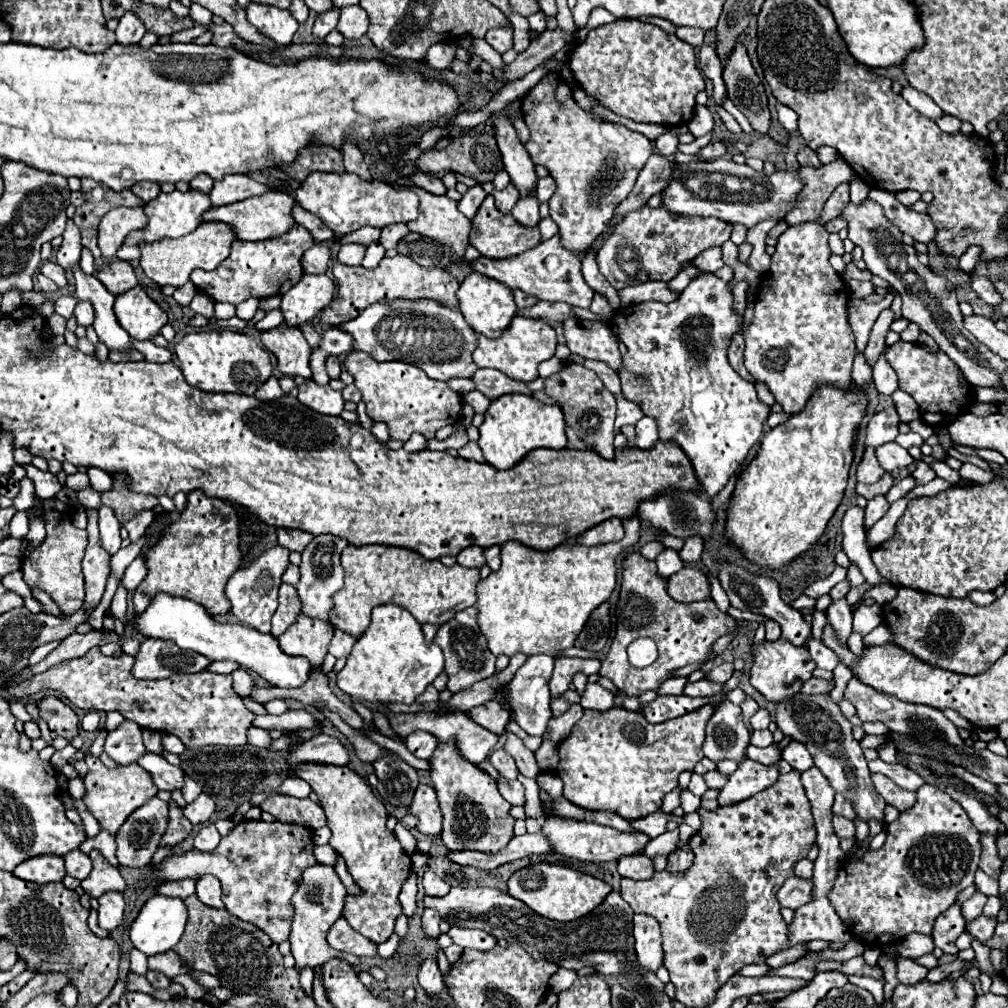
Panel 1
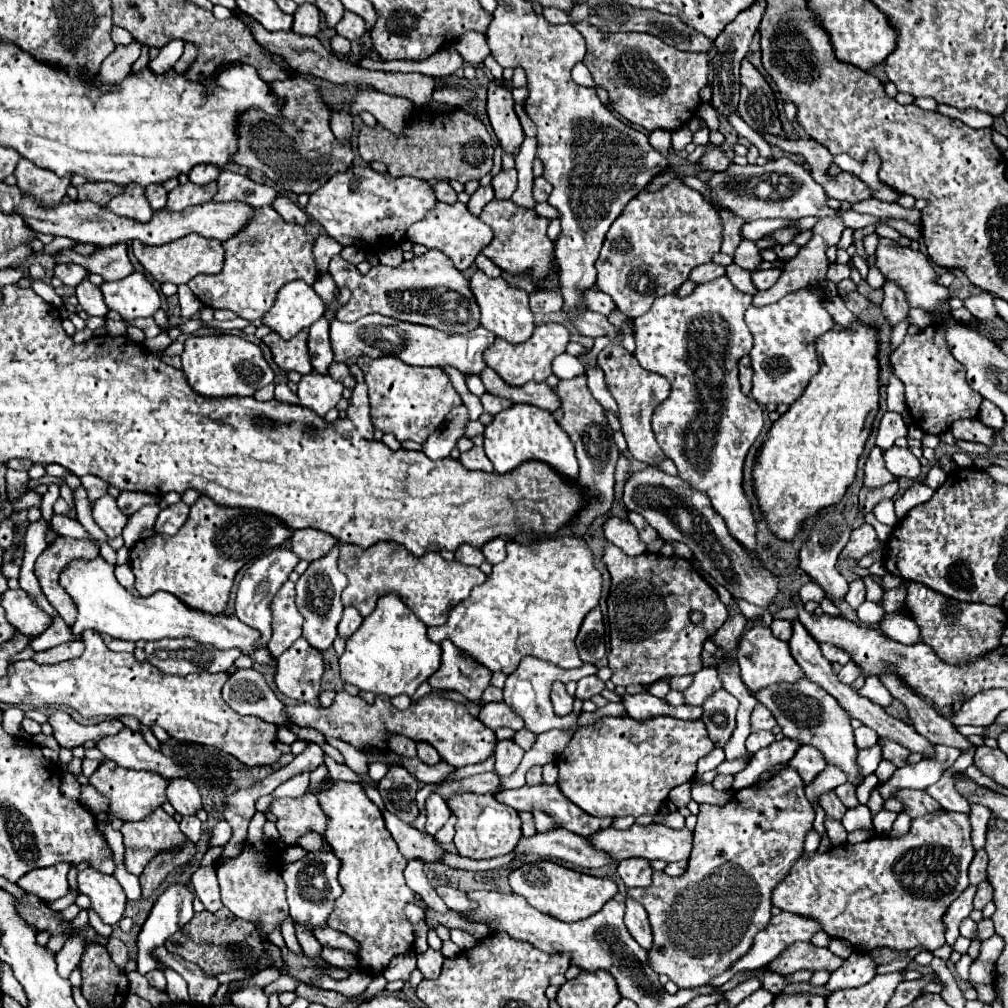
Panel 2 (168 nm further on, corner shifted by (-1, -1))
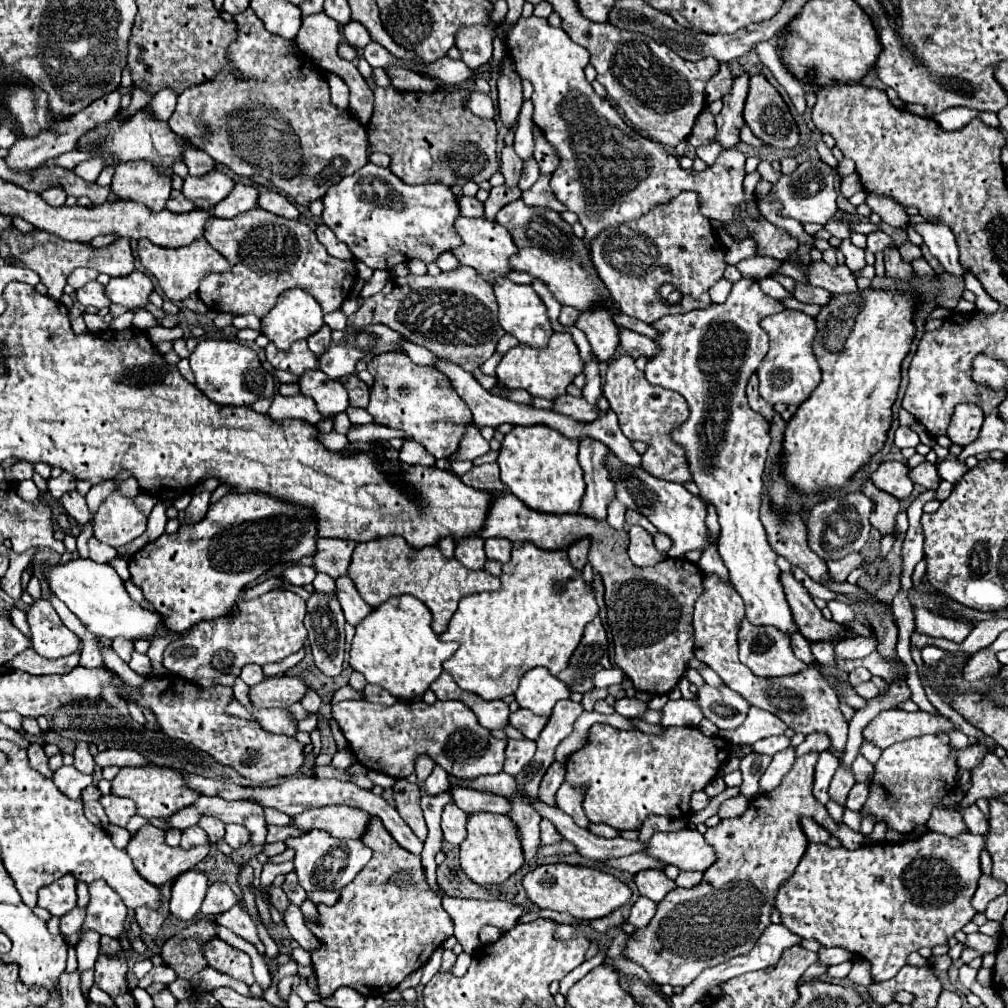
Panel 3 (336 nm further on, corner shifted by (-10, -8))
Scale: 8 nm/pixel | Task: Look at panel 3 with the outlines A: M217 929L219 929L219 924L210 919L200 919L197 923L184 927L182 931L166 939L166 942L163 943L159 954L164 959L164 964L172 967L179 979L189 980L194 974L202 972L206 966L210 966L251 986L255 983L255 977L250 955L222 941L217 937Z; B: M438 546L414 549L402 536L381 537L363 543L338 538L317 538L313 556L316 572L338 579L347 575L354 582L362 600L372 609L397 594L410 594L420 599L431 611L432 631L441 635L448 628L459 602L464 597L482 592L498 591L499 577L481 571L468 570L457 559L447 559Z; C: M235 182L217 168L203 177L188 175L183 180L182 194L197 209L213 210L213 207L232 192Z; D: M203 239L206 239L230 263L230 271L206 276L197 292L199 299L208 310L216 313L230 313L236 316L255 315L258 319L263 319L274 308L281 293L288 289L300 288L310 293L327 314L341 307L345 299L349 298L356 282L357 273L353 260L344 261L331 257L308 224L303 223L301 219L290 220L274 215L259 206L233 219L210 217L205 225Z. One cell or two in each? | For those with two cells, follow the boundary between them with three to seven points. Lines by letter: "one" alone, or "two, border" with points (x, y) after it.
A: two, border (216, 936), (206, 941), (201, 948), (207, 965)
B: two, border (356, 544), (351, 552), (346, 570), (347, 574)
C: one
D: one

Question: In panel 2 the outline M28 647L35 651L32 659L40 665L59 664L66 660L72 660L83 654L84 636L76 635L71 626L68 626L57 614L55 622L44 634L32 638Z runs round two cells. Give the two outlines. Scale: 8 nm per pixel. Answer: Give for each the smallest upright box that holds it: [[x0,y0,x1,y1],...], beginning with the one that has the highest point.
[[28,614,84,652],[32,640,85,665]]

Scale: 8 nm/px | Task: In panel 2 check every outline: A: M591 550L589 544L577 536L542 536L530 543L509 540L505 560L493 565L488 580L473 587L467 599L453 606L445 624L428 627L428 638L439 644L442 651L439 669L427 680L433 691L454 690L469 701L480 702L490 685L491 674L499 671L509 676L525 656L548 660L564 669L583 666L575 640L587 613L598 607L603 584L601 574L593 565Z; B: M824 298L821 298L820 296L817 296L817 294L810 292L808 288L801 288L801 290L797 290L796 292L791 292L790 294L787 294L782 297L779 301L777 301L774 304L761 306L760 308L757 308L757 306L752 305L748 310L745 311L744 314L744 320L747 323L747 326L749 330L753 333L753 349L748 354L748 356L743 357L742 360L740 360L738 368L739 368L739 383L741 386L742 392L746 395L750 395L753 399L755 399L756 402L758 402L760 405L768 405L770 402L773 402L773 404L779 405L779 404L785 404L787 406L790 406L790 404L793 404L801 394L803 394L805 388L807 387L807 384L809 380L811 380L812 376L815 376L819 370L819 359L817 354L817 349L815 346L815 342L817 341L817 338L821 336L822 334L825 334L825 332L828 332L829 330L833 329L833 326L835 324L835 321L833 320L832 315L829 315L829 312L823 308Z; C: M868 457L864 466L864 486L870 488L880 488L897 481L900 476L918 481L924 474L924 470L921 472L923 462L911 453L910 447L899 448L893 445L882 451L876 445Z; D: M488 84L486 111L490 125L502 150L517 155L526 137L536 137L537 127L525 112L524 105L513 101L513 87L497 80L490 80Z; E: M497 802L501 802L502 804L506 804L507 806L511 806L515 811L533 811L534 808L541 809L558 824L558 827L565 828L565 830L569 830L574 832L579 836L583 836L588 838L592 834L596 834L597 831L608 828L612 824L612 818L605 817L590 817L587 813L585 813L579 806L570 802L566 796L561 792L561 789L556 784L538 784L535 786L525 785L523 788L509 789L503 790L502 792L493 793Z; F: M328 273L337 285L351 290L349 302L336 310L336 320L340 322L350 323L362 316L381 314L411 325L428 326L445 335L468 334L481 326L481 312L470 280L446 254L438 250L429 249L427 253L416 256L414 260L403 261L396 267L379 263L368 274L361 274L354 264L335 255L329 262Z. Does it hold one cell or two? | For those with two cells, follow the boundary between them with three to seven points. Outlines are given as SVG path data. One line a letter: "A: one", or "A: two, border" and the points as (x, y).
A: two, border (439, 644), (446, 638), (448, 639), (464, 655), (483, 665), (491, 673)
B: two, border (748, 356), (751, 366), (751, 395)
C: two, border (883, 451), (884, 464), (896, 478)
D: two, border (515, 103), (513, 109), (525, 137)
E: one
F: one

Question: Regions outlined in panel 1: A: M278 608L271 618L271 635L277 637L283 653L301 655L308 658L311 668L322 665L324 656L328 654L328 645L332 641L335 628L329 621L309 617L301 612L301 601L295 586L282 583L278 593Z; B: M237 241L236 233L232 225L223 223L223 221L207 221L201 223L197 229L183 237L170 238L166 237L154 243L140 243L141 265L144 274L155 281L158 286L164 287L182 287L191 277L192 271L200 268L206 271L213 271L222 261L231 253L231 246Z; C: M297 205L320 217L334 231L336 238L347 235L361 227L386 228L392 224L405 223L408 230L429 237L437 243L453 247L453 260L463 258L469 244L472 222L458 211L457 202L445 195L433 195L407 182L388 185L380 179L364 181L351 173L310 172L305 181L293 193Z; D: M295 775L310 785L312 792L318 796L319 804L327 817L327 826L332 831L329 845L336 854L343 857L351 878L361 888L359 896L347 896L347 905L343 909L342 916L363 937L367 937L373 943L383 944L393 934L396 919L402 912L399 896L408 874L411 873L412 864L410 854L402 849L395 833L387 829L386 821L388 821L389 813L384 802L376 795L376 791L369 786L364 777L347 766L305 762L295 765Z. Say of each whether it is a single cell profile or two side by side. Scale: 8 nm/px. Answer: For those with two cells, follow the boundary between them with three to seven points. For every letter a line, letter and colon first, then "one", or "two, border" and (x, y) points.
A: two, border (301, 612), (290, 625), (277, 637)
B: one
C: two, border (394, 186), (412, 192), (418, 199), (418, 214), (414, 219), (406, 223)
D: one

